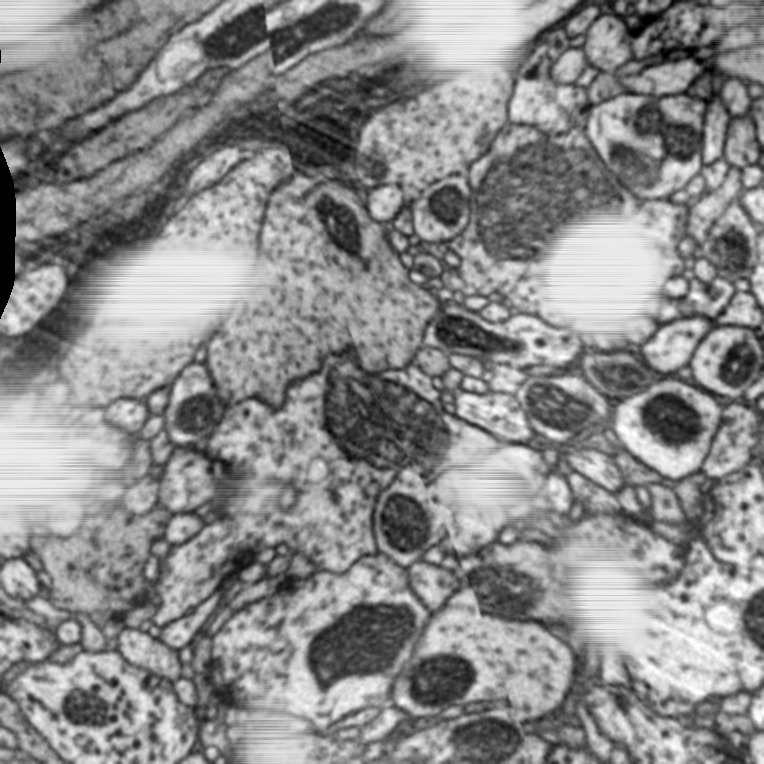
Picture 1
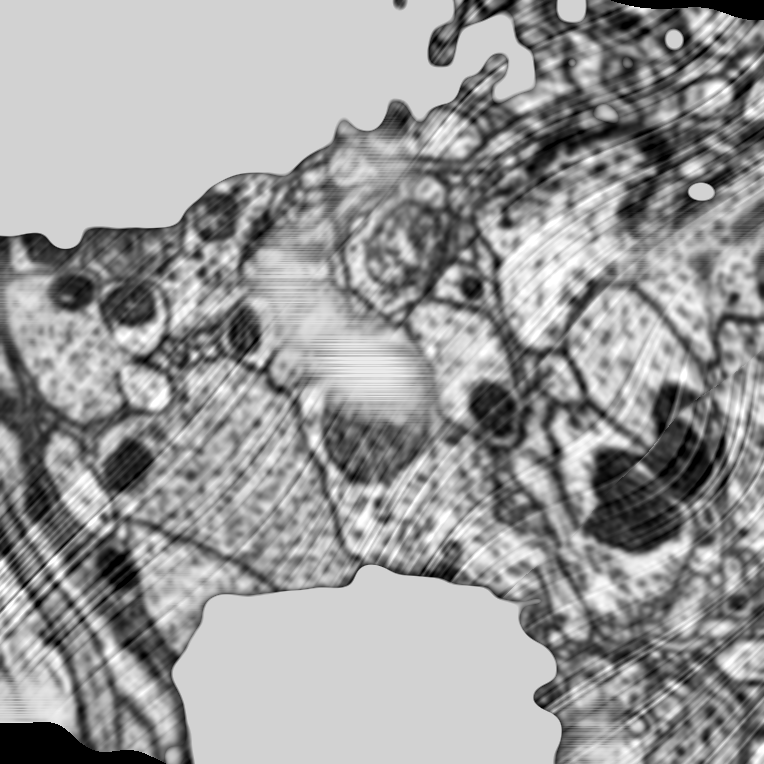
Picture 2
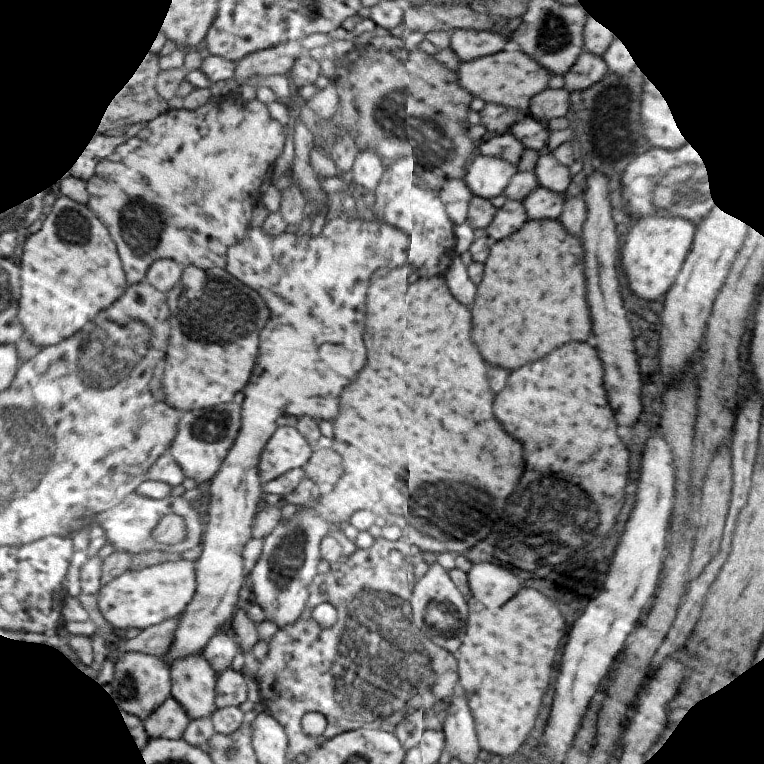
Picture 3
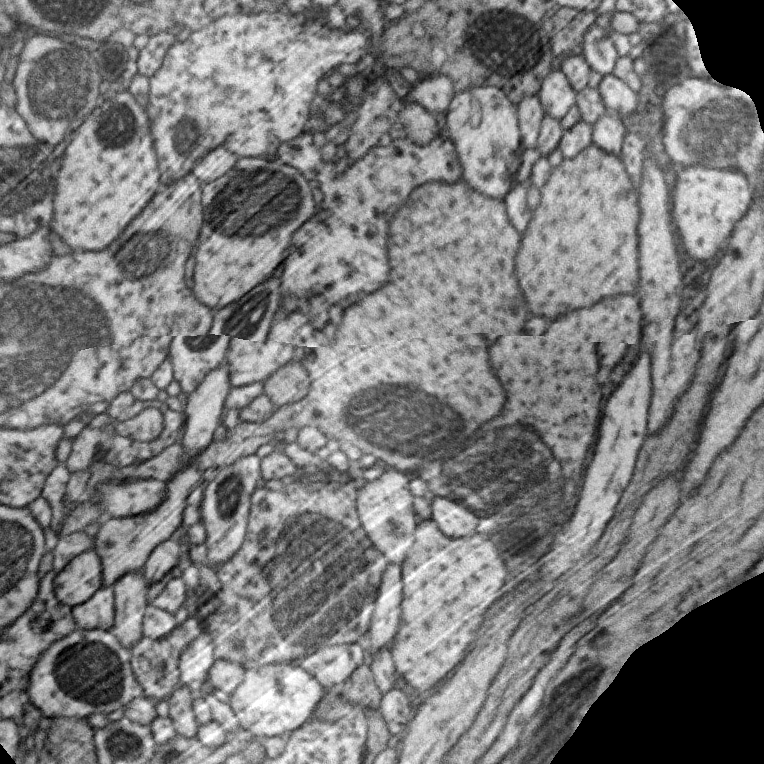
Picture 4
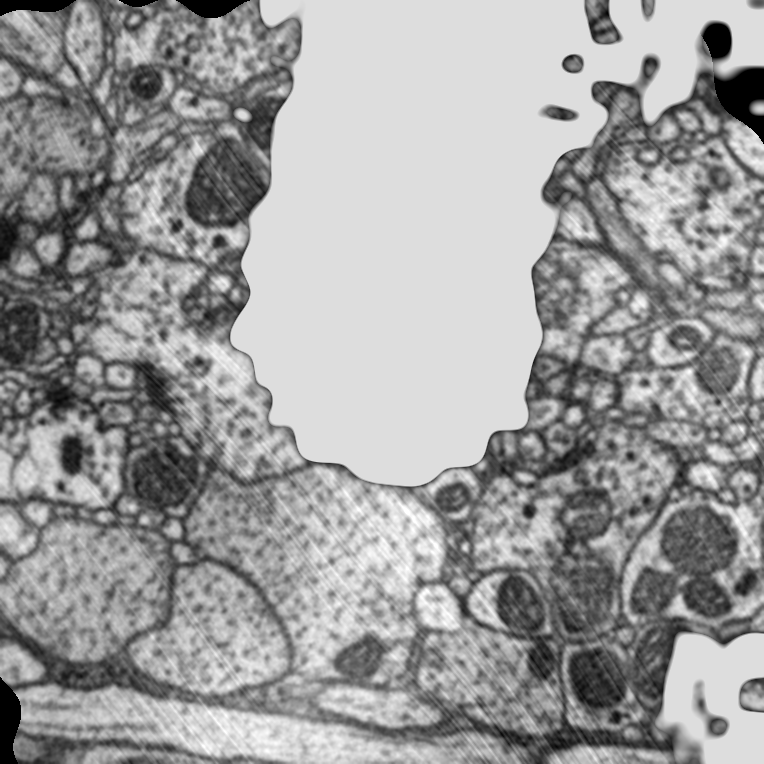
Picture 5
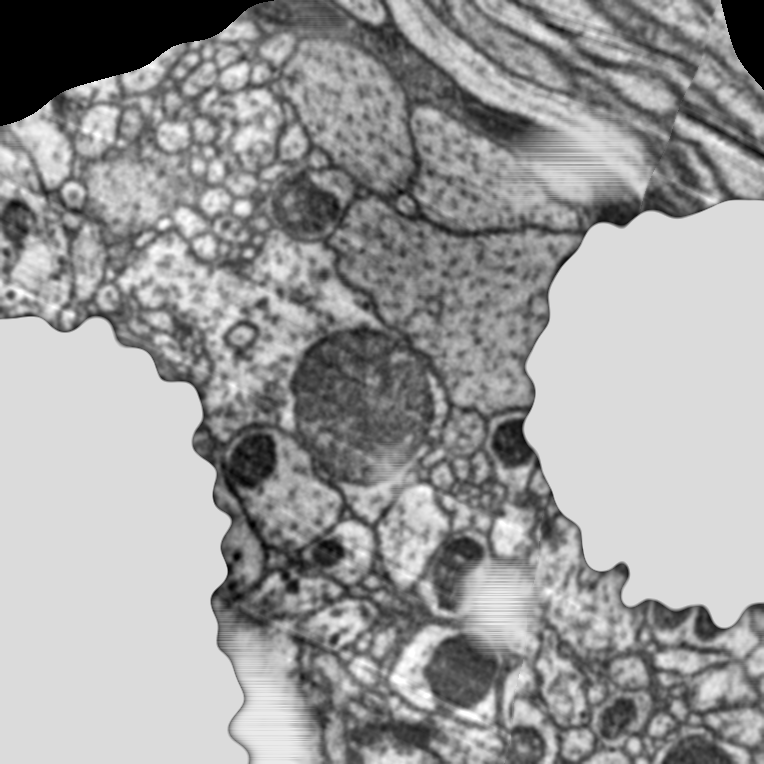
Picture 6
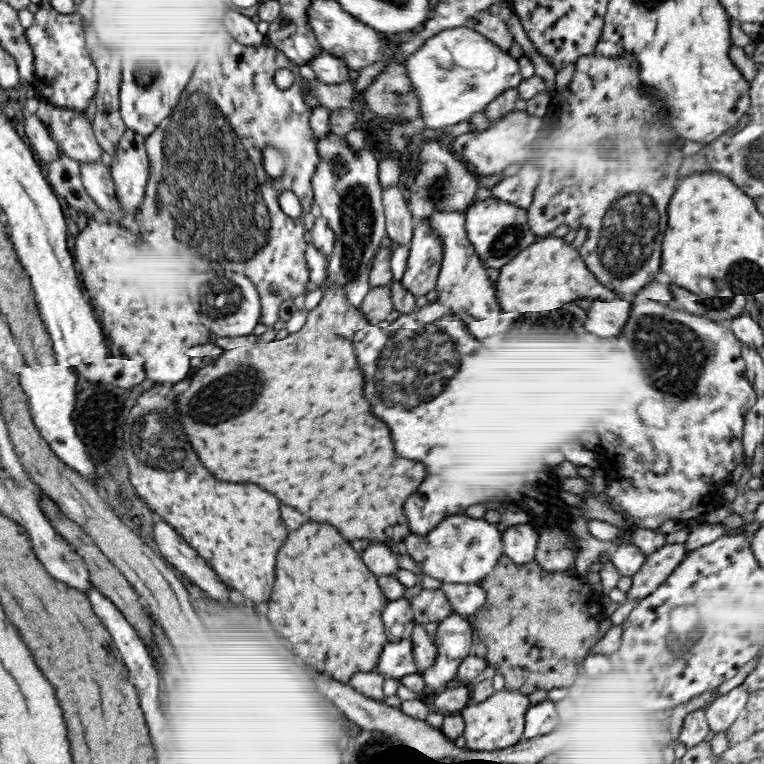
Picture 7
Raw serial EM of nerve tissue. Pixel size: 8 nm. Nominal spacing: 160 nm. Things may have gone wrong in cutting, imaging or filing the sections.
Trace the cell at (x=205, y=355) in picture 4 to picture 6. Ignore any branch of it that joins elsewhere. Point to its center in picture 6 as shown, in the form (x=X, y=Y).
(x=349, y=549)

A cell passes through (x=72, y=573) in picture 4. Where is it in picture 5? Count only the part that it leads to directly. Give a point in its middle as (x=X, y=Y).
(x=679, y=344)

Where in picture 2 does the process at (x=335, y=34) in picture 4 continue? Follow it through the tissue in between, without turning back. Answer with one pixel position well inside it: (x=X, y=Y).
(x=618, y=529)

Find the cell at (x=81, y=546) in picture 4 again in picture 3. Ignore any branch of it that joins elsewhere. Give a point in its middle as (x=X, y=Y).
(x=156, y=641)

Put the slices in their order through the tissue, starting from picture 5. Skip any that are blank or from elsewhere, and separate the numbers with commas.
5, 2, 6, 1, 7, 3, 4

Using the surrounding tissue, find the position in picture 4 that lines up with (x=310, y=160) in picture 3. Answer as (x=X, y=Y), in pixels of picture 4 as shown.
(x=385, y=75)

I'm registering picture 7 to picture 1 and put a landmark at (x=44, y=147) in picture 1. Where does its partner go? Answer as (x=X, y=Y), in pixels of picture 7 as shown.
(x=158, y=712)

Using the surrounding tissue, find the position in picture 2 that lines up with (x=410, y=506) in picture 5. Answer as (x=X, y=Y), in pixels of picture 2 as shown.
(x=244, y=391)

